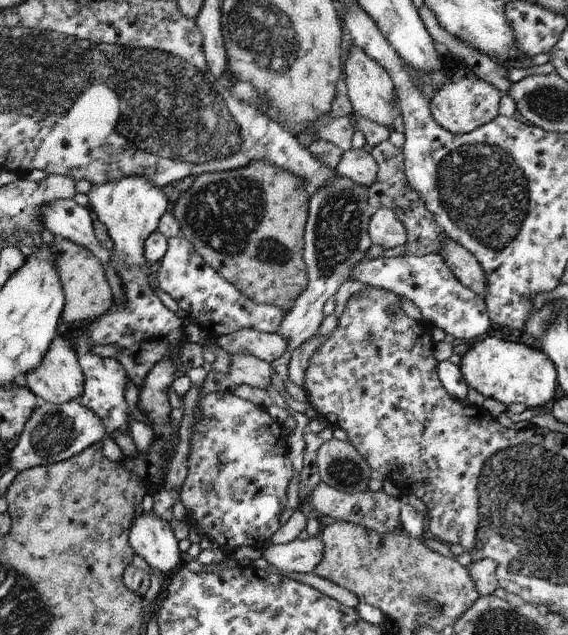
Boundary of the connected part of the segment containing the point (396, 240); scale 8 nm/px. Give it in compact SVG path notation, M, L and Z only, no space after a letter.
M378 208L370 219L370 239L383 249L394 249L404 245L407 240L407 231L397 215L388 208Z

